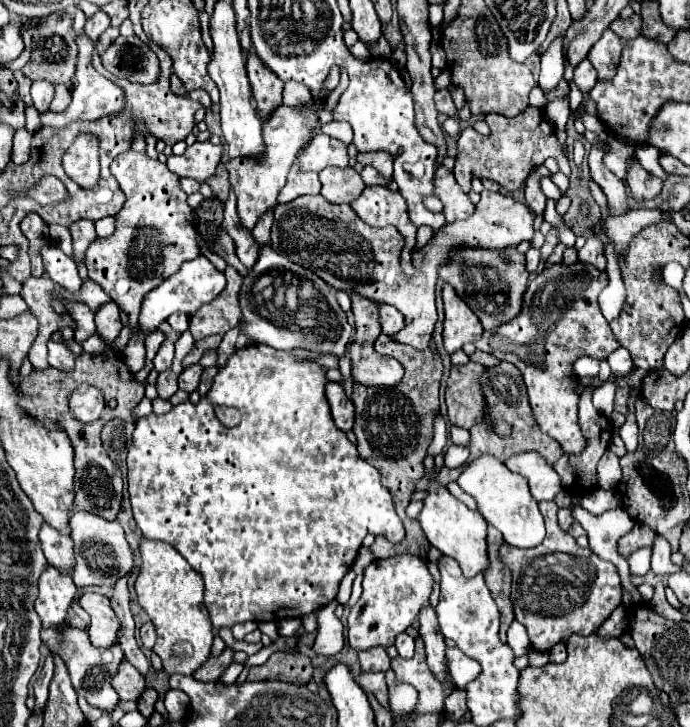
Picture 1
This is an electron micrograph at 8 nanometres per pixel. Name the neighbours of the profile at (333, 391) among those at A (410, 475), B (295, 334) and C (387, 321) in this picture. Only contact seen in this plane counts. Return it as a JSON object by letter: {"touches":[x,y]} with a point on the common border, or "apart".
{"A":{"touches":[353,412]},"B":"apart","C":"apart"}

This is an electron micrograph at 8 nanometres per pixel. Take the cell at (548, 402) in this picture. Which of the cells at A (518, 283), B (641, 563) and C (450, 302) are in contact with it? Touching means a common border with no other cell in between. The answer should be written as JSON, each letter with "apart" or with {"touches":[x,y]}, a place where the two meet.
{"A":{"touches":[515,314]},"B":"apart","C":{"touches":[479,336]}}

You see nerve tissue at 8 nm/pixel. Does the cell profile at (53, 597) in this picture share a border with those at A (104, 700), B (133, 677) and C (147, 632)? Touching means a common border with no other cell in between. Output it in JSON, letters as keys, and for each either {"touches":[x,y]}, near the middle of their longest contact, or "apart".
{"A":{"touches":[52,628]},"B":"apart","C":"apart"}

